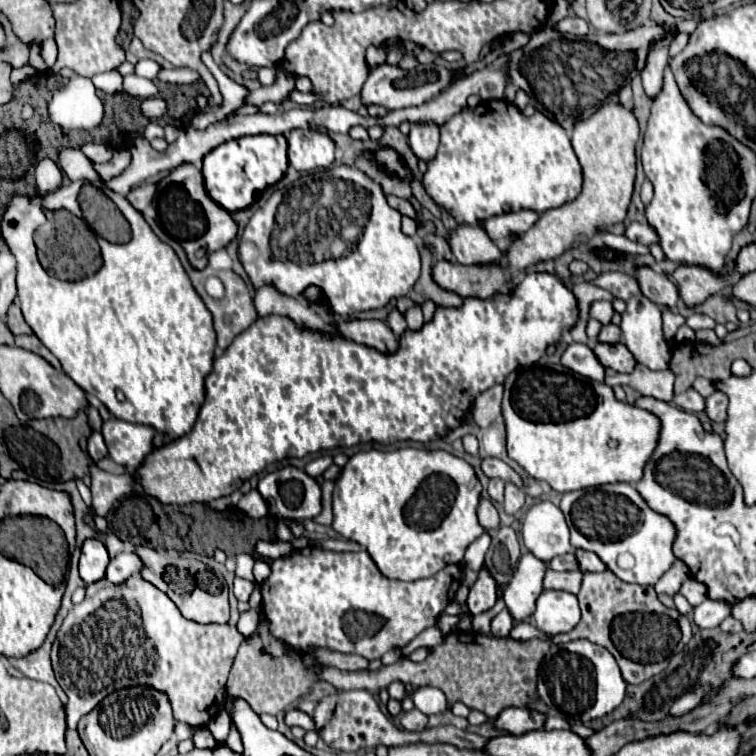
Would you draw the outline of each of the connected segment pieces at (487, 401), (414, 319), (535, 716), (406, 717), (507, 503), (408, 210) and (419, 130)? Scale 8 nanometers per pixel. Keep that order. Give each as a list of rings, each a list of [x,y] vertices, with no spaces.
[[[502,385],[490,387],[488,391],[480,393],[474,403],[474,423],[478,427],[488,427],[500,415],[500,399],[502,399]]]
[[[418,305],[412,307],[412,309],[408,309],[404,317],[406,317],[408,327],[420,327],[420,323],[424,323],[424,317],[422,317],[422,311],[420,311]]]
[[[508,707],[496,719],[496,729],[508,731],[512,735],[522,735],[524,731],[542,729],[546,721],[544,713],[526,707]]]
[[[412,709],[412,711],[402,713],[400,725],[402,725],[406,731],[422,731],[422,729],[428,725],[428,717],[426,717],[422,711]]]
[[[508,481],[506,483],[506,495],[504,495],[504,509],[506,509],[506,513],[510,513],[510,515],[518,513],[522,509],[524,501],[526,501],[526,493],[520,487],[516,487],[514,483]]]
[[[388,195],[388,203],[390,207],[394,207],[396,211],[400,211],[402,215],[408,215],[412,219],[416,219],[416,209],[412,207],[412,203],[408,199],[400,199],[400,197],[394,197],[394,195]]]
[[[412,123],[408,139],[410,139],[410,149],[418,159],[432,159],[436,155],[438,143],[440,143],[440,127],[434,123]]]

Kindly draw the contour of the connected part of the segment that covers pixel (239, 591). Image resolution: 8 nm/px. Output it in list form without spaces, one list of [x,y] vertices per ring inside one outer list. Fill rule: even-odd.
[[[236,577],[236,579],[234,579],[234,595],[236,595],[236,599],[238,599],[238,601],[248,601],[250,593],[252,593],[252,583],[246,581],[246,579]]]

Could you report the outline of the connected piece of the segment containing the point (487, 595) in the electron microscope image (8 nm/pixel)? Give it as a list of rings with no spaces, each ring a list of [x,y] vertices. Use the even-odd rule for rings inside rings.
[[[486,567],[478,571],[476,583],[470,587],[470,595],[466,601],[466,607],[472,615],[478,615],[482,611],[488,611],[496,603],[496,581],[488,573]]]

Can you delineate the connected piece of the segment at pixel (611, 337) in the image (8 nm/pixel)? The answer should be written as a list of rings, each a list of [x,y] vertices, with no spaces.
[[[604,325],[600,331],[600,341],[602,343],[618,343],[620,341],[620,327],[618,325]]]

